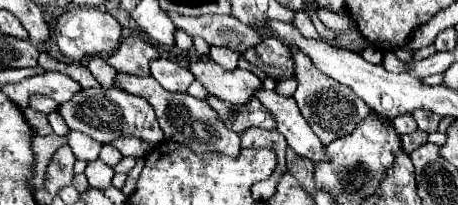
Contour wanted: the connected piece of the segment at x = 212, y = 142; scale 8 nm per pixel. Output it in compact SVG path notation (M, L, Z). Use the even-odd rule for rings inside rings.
M118 73L116 83L128 93L144 97L154 107L158 123L160 123L160 127L164 131L164 137L168 141L184 143L192 151L198 151L198 153L222 151L222 153L228 153L228 155L238 155L240 135L226 129L226 125L218 119L218 115L214 115L212 107L208 107L204 99L196 99L188 93L170 93L152 77L132 77L132 75L120 75Z

